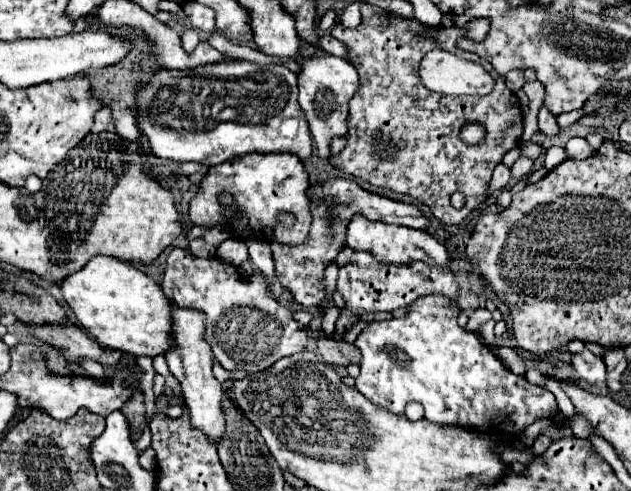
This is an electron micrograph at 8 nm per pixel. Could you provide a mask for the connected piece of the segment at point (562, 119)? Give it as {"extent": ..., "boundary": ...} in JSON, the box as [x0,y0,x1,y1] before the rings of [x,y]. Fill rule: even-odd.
{"extent":[556,109,584,128],"boundary":[[[583,109],[575,110],[569,113],[563,113],[556,117],[556,121],[561,128],[567,128],[584,114]]]}

